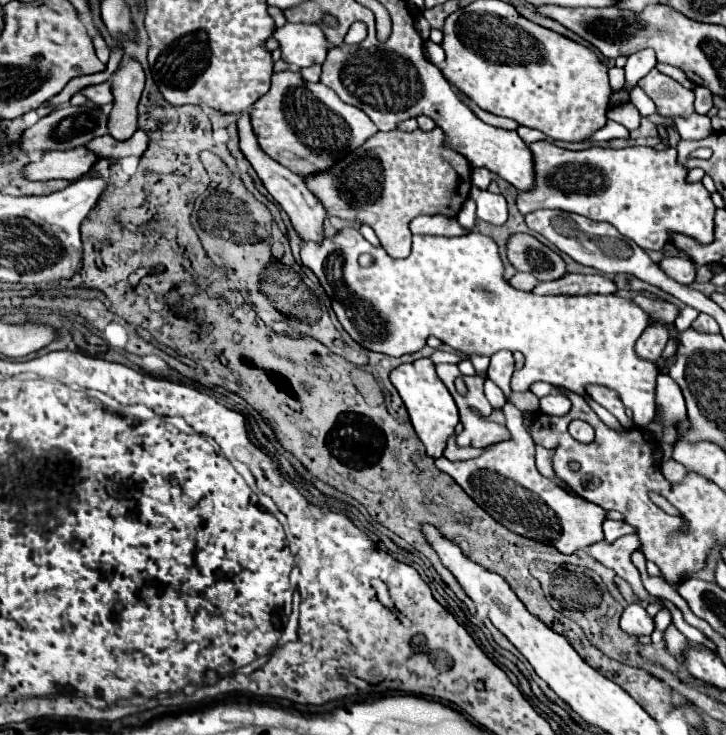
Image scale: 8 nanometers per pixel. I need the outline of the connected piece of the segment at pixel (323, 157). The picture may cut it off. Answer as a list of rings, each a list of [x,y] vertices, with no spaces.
[[[299,71],[273,75],[271,89],[251,107],[251,123],[261,149],[301,177],[329,169],[339,157],[357,149],[379,131],[367,113],[345,105],[323,83],[305,81]]]

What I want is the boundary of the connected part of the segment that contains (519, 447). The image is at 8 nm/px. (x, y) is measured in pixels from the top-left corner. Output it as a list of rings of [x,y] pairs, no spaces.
[[[499,351],[491,357],[491,365],[487,371],[487,377],[495,385],[499,385],[507,397],[503,411],[507,417],[507,429],[511,433],[511,439],[497,443],[493,449],[485,451],[477,459],[449,461],[447,457],[439,457],[435,459],[435,465],[443,473],[451,475],[481,509],[485,509],[495,521],[499,521],[509,531],[545,545],[553,545],[563,555],[571,555],[577,549],[585,549],[593,543],[603,541],[601,523],[605,519],[605,509],[597,507],[595,503],[583,501],[567,493],[565,489],[559,489],[559,485],[555,485],[537,471],[533,439],[523,427],[521,411],[509,401],[513,363],[515,361],[509,351]]]

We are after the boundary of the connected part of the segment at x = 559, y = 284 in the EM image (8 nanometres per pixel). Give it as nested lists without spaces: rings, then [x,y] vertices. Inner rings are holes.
[[[567,273],[561,279],[537,283],[535,295],[593,295],[593,293],[615,293],[617,287],[603,275],[573,275]]]

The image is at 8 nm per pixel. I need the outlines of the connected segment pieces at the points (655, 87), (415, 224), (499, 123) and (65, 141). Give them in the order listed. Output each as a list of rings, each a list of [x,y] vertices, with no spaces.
[[[657,69],[649,71],[639,87],[653,99],[657,113],[663,117],[687,117],[695,113],[693,91],[679,85],[675,79],[659,73]]]
[[[421,215],[411,221],[411,231],[415,235],[443,235],[443,237],[455,237],[465,235],[467,231],[459,227],[457,219],[441,217],[441,215]]]
[[[476,104],[469,105],[469,107],[477,117],[487,124],[507,130],[517,130],[519,126],[515,120],[494,115],[488,111],[482,110]]]
[[[63,105],[55,111],[51,111],[47,117],[39,119],[27,131],[23,131],[19,145],[25,153],[33,153],[33,151],[67,151],[67,149],[83,147],[91,139],[95,139],[99,135],[105,135],[105,133],[107,133],[107,117],[101,111],[101,107],[97,107],[97,105],[81,105],[81,107]]]

